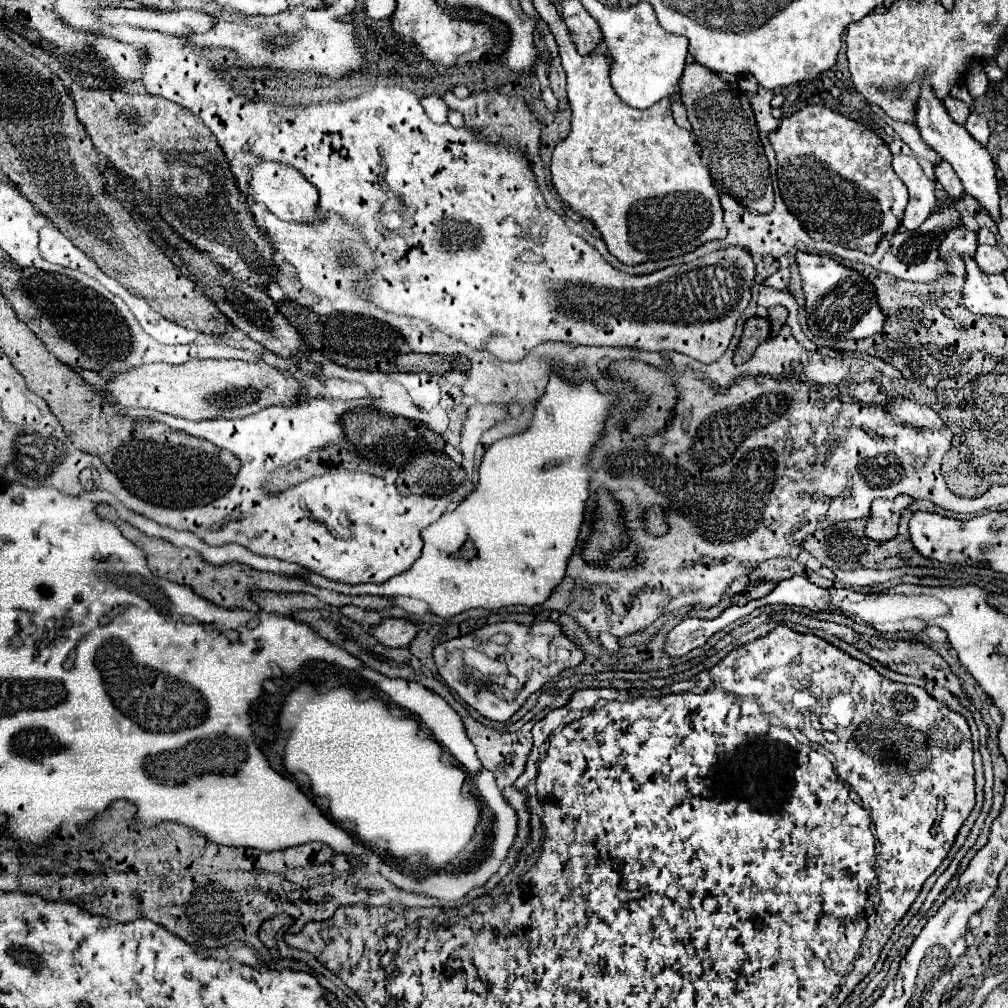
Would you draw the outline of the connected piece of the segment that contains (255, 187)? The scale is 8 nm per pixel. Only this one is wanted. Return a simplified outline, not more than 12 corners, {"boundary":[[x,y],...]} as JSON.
{"boundary":[[282,162],[252,168],[252,196],[286,222],[312,224],[318,190]]}

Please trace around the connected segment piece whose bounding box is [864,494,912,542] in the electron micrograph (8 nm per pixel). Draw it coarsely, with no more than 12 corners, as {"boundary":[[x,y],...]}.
{"boundary":[[910,496],[874,500],[864,534],[892,540]]}

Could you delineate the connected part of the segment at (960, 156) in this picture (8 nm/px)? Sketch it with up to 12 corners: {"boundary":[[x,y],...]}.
{"boundary":[[920,84],[916,128],[1000,222],[996,166]]}

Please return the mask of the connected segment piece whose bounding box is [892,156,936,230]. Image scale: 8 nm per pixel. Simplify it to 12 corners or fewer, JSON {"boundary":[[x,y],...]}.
{"boundary":[[914,156],[892,168],[910,192],[900,224],[916,230],[934,212],[934,180]]}

